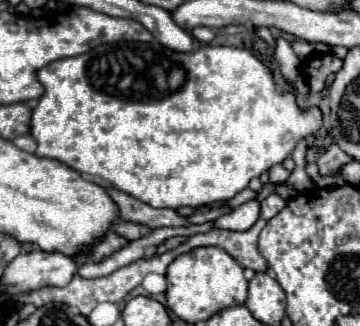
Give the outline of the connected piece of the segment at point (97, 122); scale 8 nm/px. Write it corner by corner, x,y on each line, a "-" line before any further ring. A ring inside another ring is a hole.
158,41
150,43
116,43
116,45
100,45
88,53
82,53
78,57
68,57
54,61
46,65
44,69
38,71
38,81
44,85
44,95
40,97
38,105
32,111
32,129
30,135
38,143
38,157
48,157
56,159
70,169
78,173
86,173
90,177
102,177
108,185
114,189
136,197
138,201
150,205
150,207
202,207
202,205
212,205
218,201
228,201
234,195
238,195
242,189
248,187
250,179
260,177
266,173
272,165
284,163
294,147
298,145
300,139
306,139
322,127
322,109
320,107
308,107
300,109
294,91
280,91
276,89
276,79
270,67
266,67
258,55
254,55
246,47
200,47
198,51
192,53
178,53
172,51

